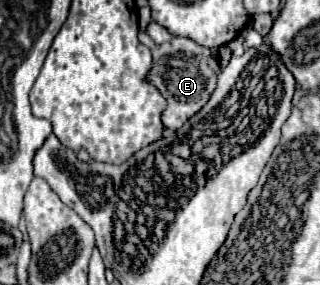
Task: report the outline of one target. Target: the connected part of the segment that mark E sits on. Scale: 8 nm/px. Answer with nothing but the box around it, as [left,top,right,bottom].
[138,32,222,130]

